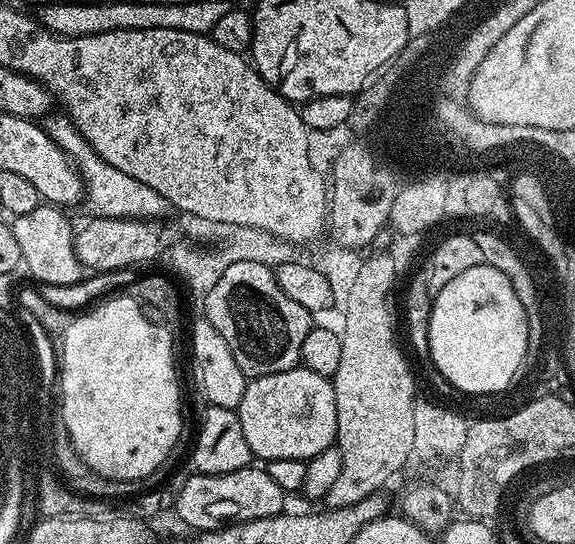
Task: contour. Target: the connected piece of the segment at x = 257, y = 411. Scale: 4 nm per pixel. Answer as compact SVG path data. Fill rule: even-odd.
M296 366L268 376L248 379L239 407L241 430L249 442L252 457L266 462L277 458L309 461L335 444L337 402L335 386L328 377Z

